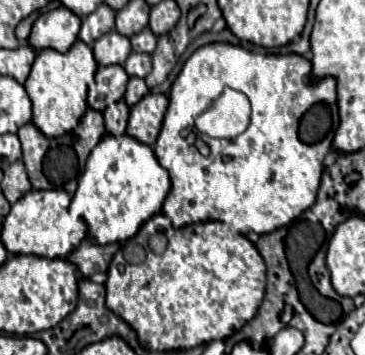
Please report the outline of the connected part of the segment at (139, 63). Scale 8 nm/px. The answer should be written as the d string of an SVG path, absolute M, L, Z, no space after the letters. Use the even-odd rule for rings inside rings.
M131 52L129 58L123 64L125 72L129 76L139 76L145 78L151 72L151 56L149 54L139 54L139 52Z

